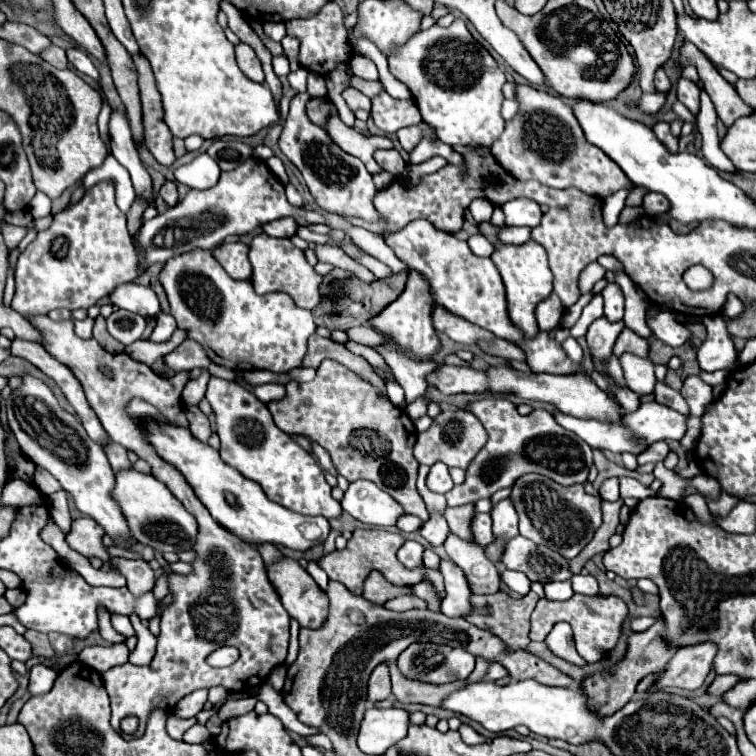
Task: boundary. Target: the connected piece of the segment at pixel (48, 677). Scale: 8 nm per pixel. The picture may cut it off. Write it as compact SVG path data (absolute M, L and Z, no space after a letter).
M43 664L33 666L31 674L29 674L29 694L37 696L43 692L49 692L49 688L55 684L55 678L57 678L55 670L51 670Z

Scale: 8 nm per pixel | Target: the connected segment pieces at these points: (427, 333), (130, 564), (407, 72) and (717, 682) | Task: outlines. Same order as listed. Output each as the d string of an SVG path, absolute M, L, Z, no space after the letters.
M411 270L405 292L395 302L391 302L371 322L371 326L391 336L393 342L385 344L387 348L393 348L393 350L411 350L415 356L419 356L423 360L429 360L439 350L439 338L435 334L433 320L431 320L431 308L433 308L433 298L429 298L429 286L425 286L425 280L421 278L421 274L417 274L415 270Z
M113 558L113 566L121 566L127 576L127 588L139 596L145 592L151 592L155 586L155 572L151 566L143 560L123 560L123 558Z
M457 18L449 28L431 26L429 30L419 30L403 46L397 46L397 50L393 48L387 54L387 60L391 74L411 90L423 122L429 124L435 130L437 138L441 138L445 144L469 146L477 142L483 146L491 146L497 136L501 136L501 130L505 126L505 120L501 118L501 88L505 84L505 74L499 70L493 56L471 36L463 20Z
M717 676L715 680L713 680L713 684L709 686L709 694L713 694L713 696L721 696L721 694L725 694L727 690L731 690L737 682L741 682L741 680L745 680L745 678L741 678L741 676Z

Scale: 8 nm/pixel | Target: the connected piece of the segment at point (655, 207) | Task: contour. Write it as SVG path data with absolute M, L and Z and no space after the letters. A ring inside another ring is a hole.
M647 194L645 200L643 200L643 208L649 216L655 216L655 214L662 213L669 208L669 202L663 194Z

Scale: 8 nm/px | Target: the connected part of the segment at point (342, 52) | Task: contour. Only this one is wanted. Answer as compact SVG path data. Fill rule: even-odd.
M325 4L323 10L305 20L289 20L287 32L301 40L297 62L309 72L327 76L331 70L337 68L337 64L351 60L351 44L347 38L347 30L343 26L343 10L339 8L339 4Z

